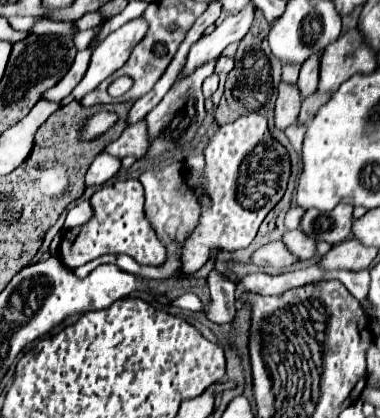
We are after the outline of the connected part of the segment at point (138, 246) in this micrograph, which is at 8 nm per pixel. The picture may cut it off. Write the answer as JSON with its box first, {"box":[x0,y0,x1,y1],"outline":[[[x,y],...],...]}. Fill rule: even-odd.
{"box":[59,179,165,267],"outline":[[[117,179],[101,187],[91,197],[95,215],[89,223],[63,233],[59,257],[67,267],[79,267],[91,259],[107,253],[125,253],[141,265],[161,265],[165,261],[165,247],[145,219],[143,213],[143,189],[137,179]]]}

